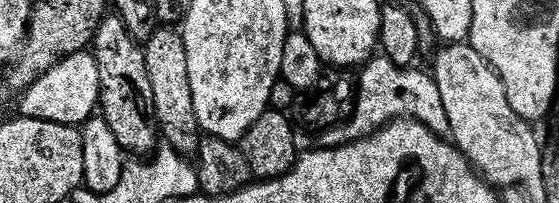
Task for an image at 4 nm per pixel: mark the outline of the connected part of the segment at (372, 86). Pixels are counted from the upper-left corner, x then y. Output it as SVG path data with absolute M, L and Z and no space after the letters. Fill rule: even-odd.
M375 56L361 67L360 73L357 75L358 97L354 103L354 111L348 121L342 122L338 126L333 126L327 130L321 131L317 135L317 149L333 150L335 146L347 146L350 142L358 142L362 138L369 138L371 134L387 126L390 122L396 122L400 118L411 118L414 122L423 122L433 134L440 139L446 140L450 138L450 125L448 124L448 112L444 112L444 100L440 100L440 88L434 83L433 77L429 73L426 74L419 68L403 68L392 64L392 60L388 60L384 56Z

